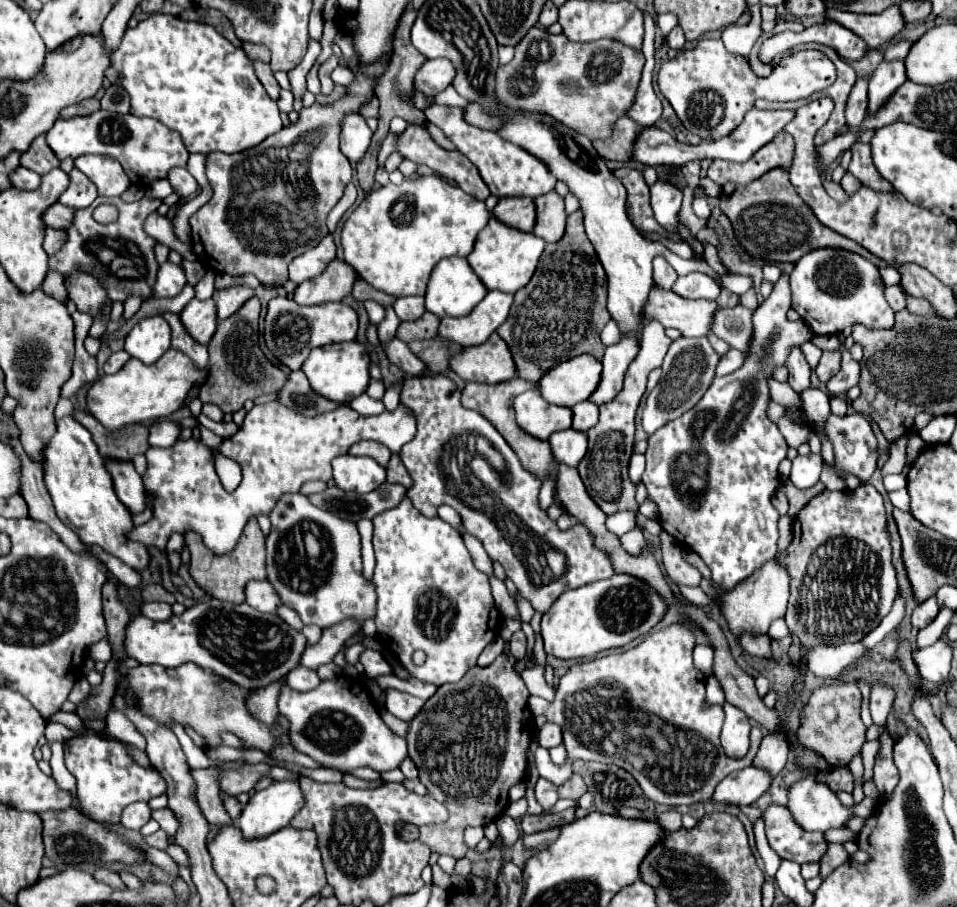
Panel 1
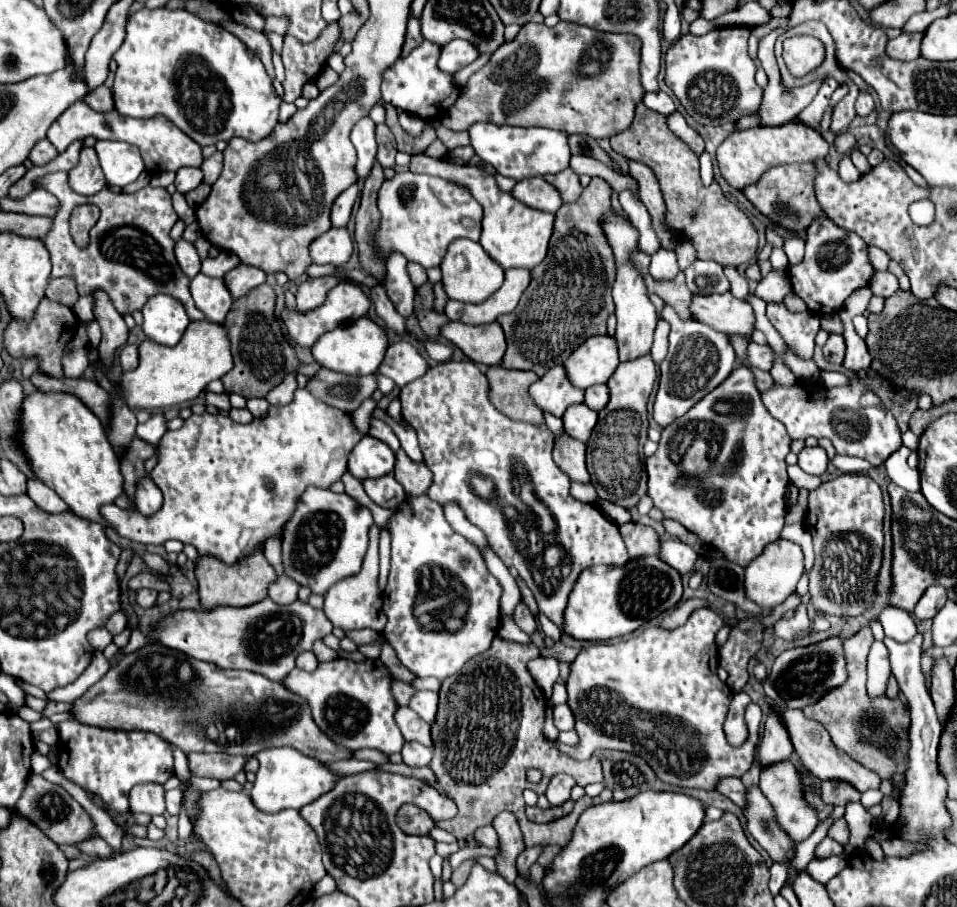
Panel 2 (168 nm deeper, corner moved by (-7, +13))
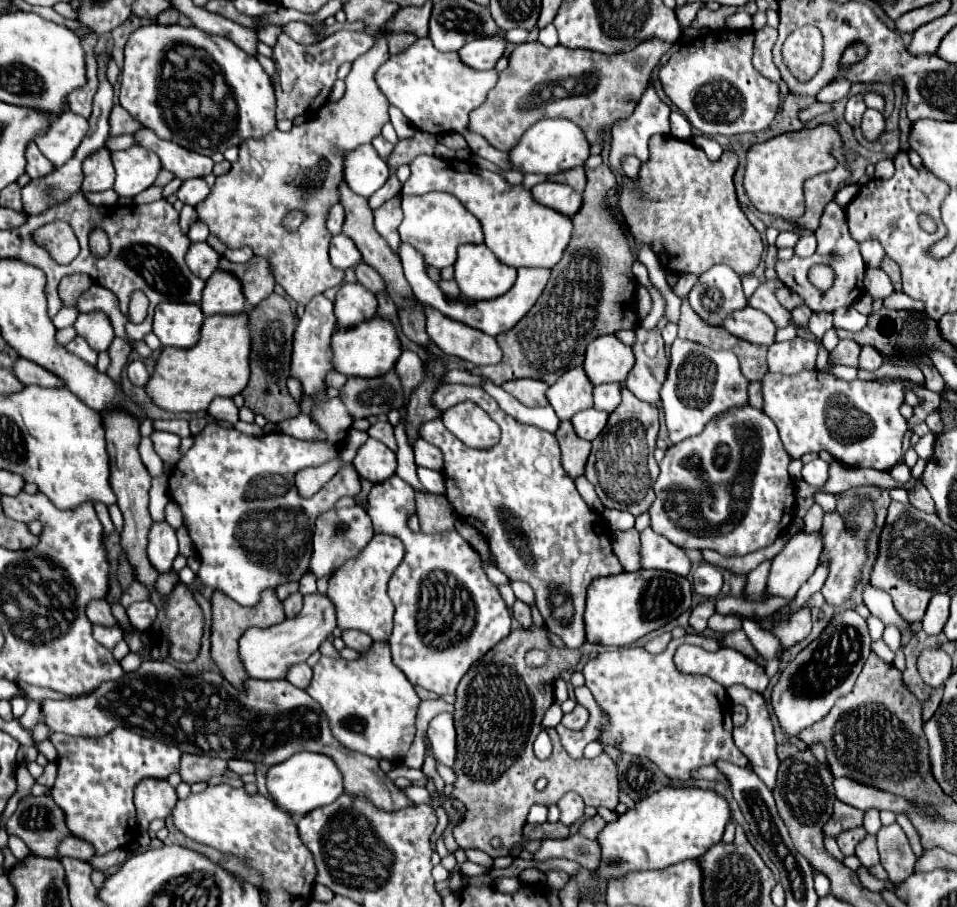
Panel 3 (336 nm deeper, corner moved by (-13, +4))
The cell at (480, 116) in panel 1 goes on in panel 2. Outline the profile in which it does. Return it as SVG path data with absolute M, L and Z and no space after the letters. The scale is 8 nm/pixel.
M559 22L555 28L525 24L513 42L497 48L489 64L469 78L459 100L441 118L441 124L455 132L469 130L475 122L489 122L497 126L547 126L567 134L587 134L597 140L611 138L631 126L635 106L643 100L645 90L639 82L639 54L641 40L635 34L597 32L571 22Z

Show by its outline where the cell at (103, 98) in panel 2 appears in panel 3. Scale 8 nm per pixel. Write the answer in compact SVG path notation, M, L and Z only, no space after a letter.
M113 105L113 111L109 115L109 125L111 125L111 131L109 135L125 135L125 133L135 133L141 123L135 121L121 105Z

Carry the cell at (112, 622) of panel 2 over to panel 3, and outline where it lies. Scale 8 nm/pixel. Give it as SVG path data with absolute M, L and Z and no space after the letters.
M91 601L87 605L87 615L89 615L89 621L93 625L103 625L103 627L119 627L117 625L117 619L113 617L111 613L111 607L107 601Z

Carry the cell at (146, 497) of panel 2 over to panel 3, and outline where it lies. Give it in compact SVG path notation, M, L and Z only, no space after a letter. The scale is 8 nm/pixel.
M153 521L149 529L149 545L147 545L147 557L151 565L159 573L171 571L171 563L177 557L177 537L175 529L167 521Z

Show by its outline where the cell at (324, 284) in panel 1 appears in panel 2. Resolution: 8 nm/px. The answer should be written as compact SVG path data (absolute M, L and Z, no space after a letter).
M321 276L321 278L307 278L299 284L297 290L297 312L307 314L315 308L319 308L325 302L327 292L339 284L339 278L335 276Z

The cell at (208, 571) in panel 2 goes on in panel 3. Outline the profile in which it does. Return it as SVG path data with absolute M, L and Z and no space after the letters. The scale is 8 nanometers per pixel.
M265 589L255 607L243 607L239 603L235 603L233 599L229 599L223 591L213 591L211 609L213 609L213 619L211 619L211 659L215 661L215 665L219 667L223 677L227 677L227 681L235 683L235 687L241 687L243 681L247 679L247 675L243 675L243 667L241 667L239 655L237 655L239 635L243 635L243 631L247 627L267 627L271 623L281 623L285 619L281 601L277 599L275 589Z

